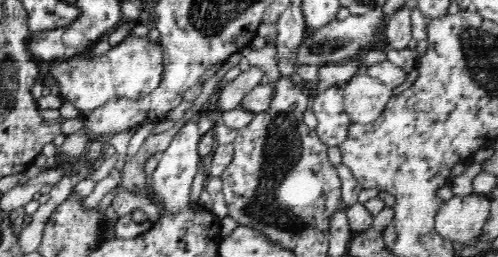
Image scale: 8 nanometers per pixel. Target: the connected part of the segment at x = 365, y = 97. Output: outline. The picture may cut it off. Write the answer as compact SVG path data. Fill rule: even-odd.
M367 73L356 74L343 87L344 107L351 124L367 125L376 121L390 101L392 87L388 87Z

